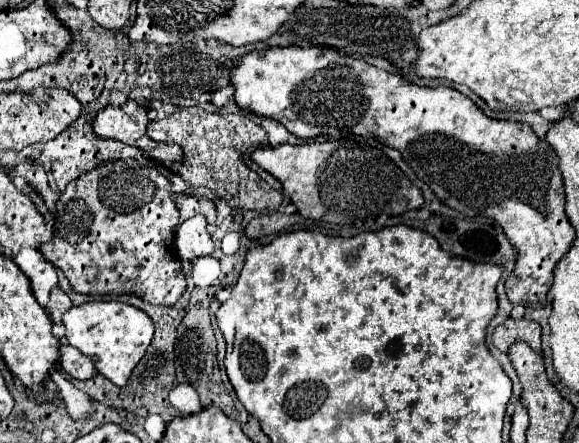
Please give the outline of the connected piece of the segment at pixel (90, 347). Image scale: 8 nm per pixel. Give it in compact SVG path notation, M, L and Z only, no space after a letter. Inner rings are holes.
M96 301L72 307L64 313L62 323L66 327L66 341L92 357L98 373L116 385L128 383L132 369L144 357L154 335L154 323L144 311L118 301Z

